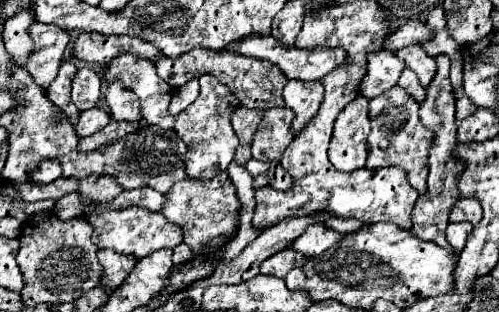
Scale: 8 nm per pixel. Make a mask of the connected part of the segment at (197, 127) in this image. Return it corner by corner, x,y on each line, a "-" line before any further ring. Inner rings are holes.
202,75
198,80
199,96
185,111
177,115
175,131
187,143
187,157
185,157
187,175
191,179
211,179
227,169
239,143
231,127
231,113
239,107
239,101
212,75

